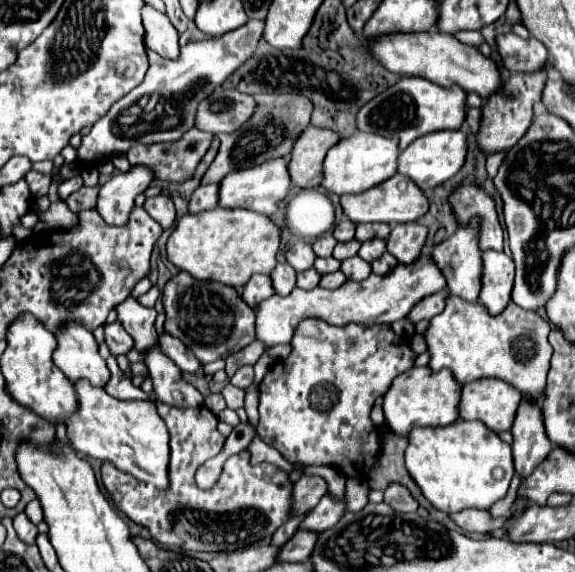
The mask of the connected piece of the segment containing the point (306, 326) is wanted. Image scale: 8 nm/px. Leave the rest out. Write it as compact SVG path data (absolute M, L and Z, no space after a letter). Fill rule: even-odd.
M321 319L301 321L301 325L297 327L297 331L295 331L295 335L293 335L291 347L293 347L291 355L289 355L287 359L277 361L277 363L267 371L267 375L263 377L263 381L261 381L261 385L259 385L259 389L261 389L261 397L259 397L259 427L257 427L259 437L261 437L267 445L275 447L289 463L335 467L335 469L337 469L341 475L345 475L347 479L365 479L365 477L369 475L369 471L371 471L371 469L379 463L379 459L381 459L379 439L377 439L375 435L371 435L373 429L375 429L375 425L373 425L369 413L371 413L371 409L373 409L373 405L375 405L375 399L377 399L379 395L383 395L383 393L389 391L391 381L393 381L397 375L401 375L401 373L405 373L405 371L409 371L409 369L413 367L415 353L411 351L411 347L407 347L407 343L405 343L399 335L395 335L395 333L391 331L389 325L363 327L363 325L353 325L353 323L351 323L351 325L347 325L347 327L335 327L335 325L329 325L329 323L321 321Z

